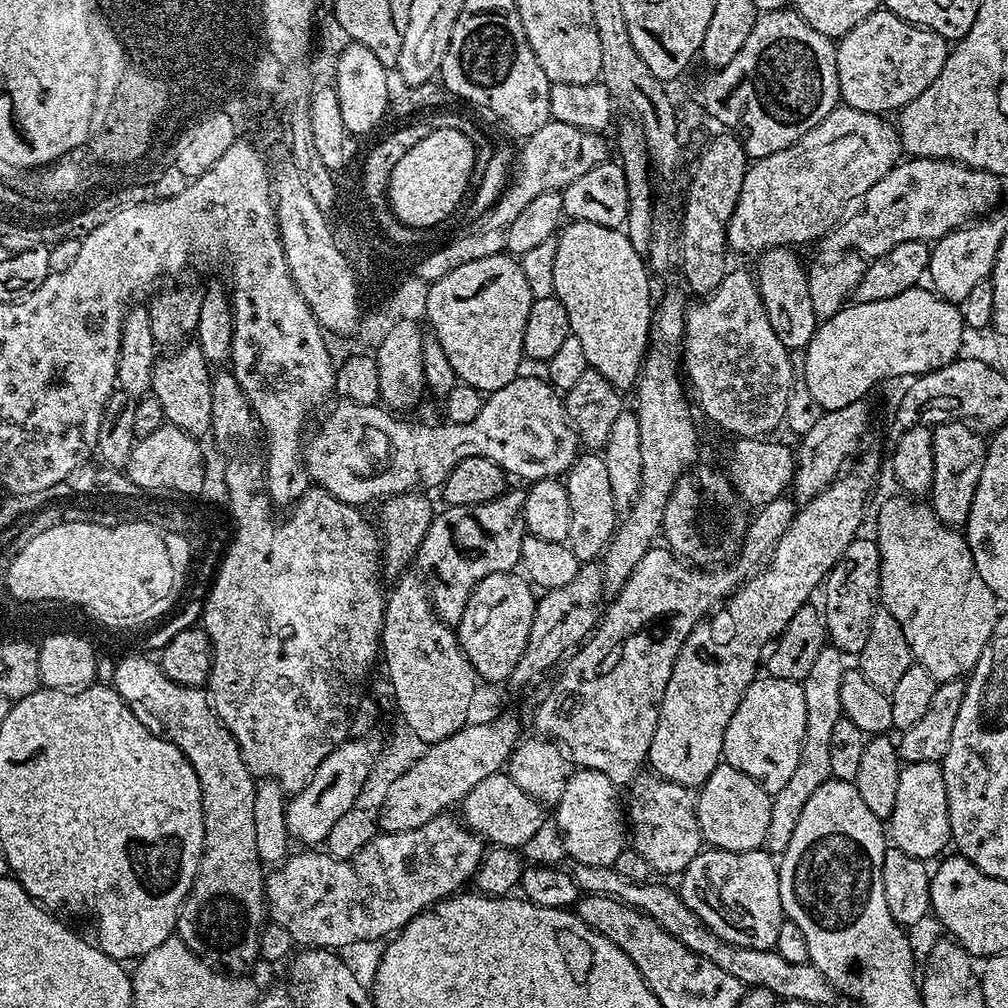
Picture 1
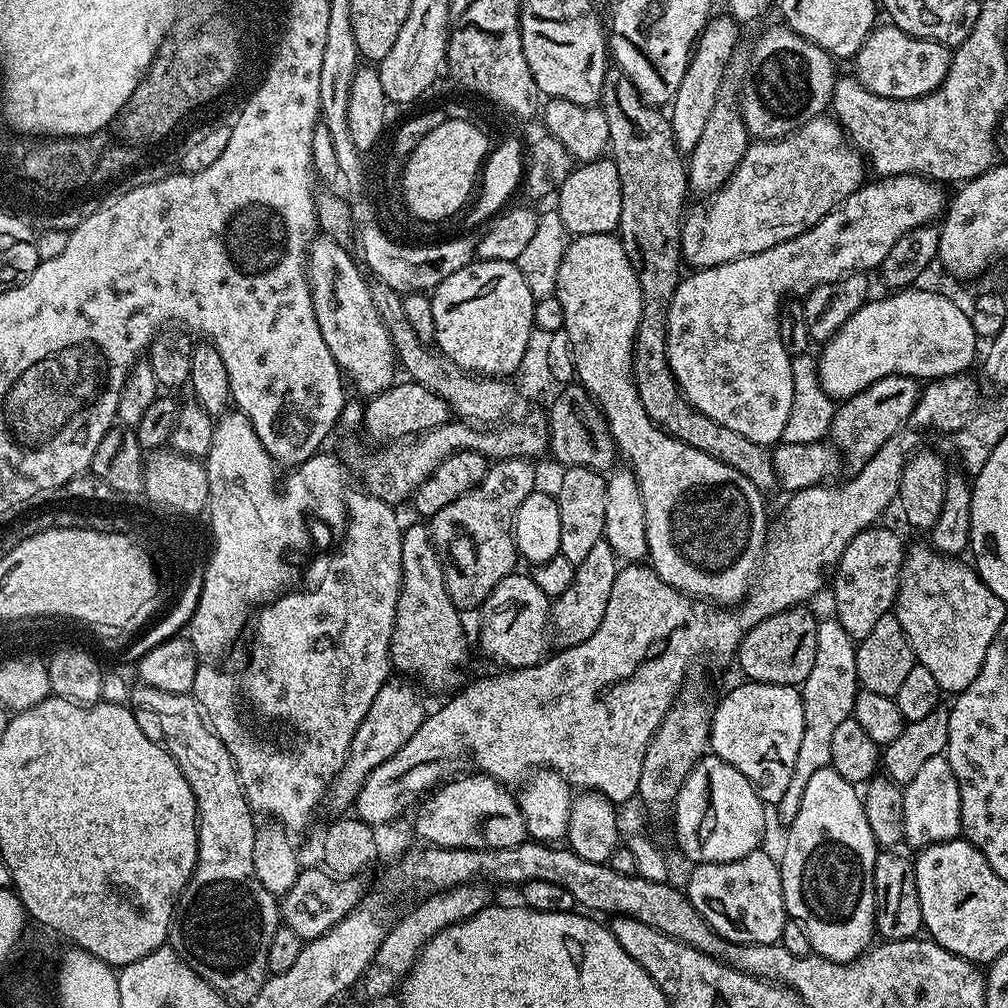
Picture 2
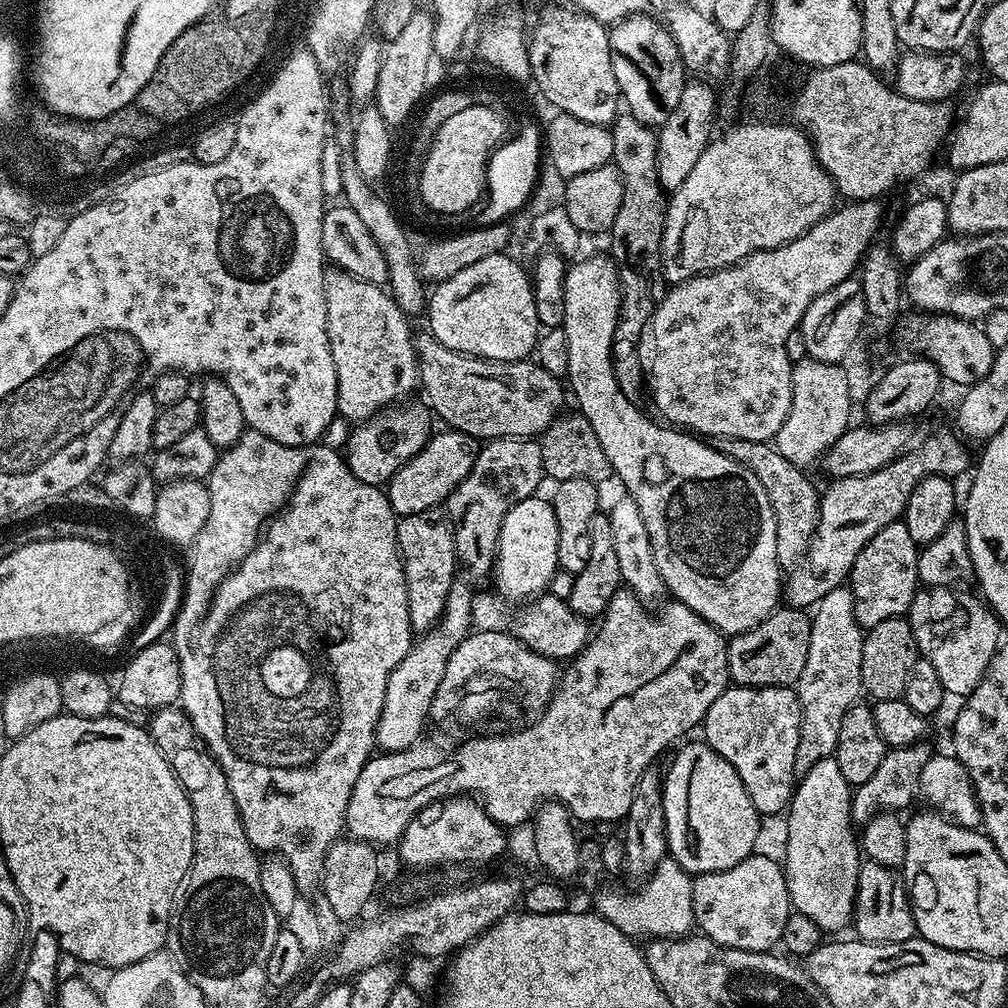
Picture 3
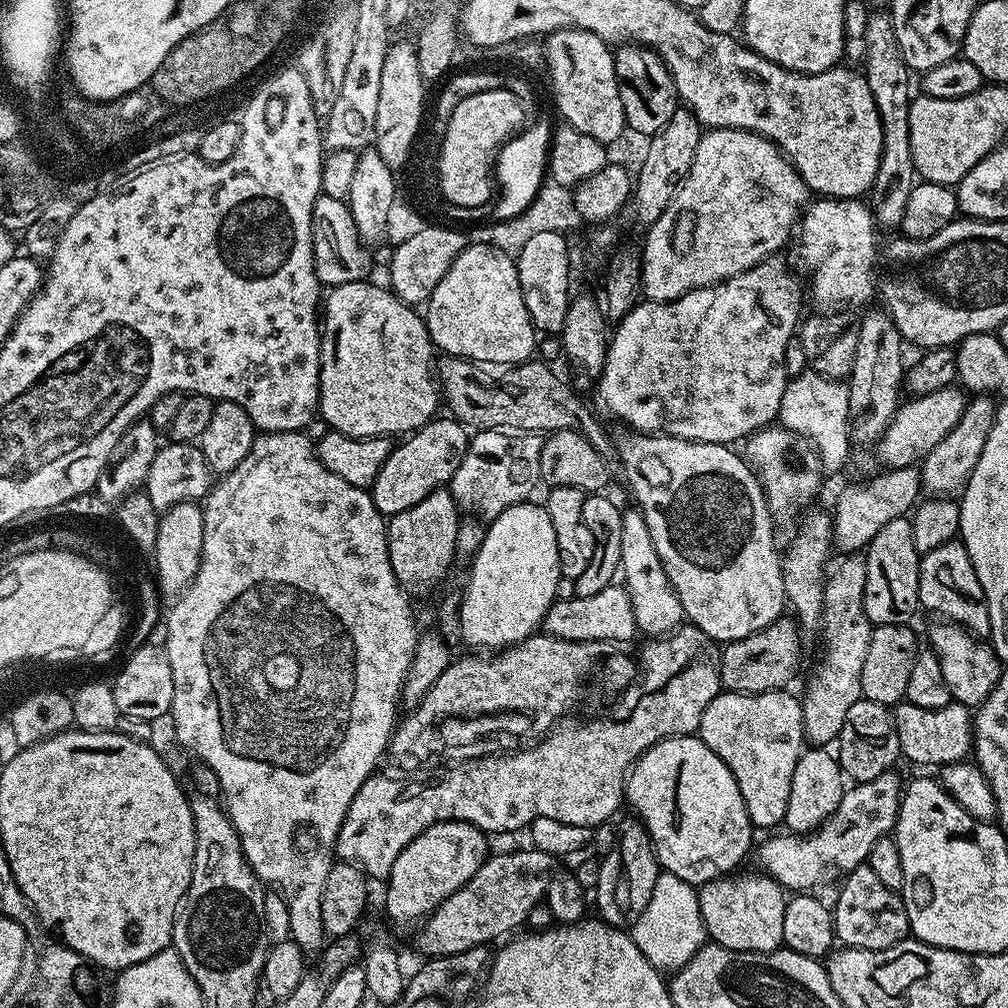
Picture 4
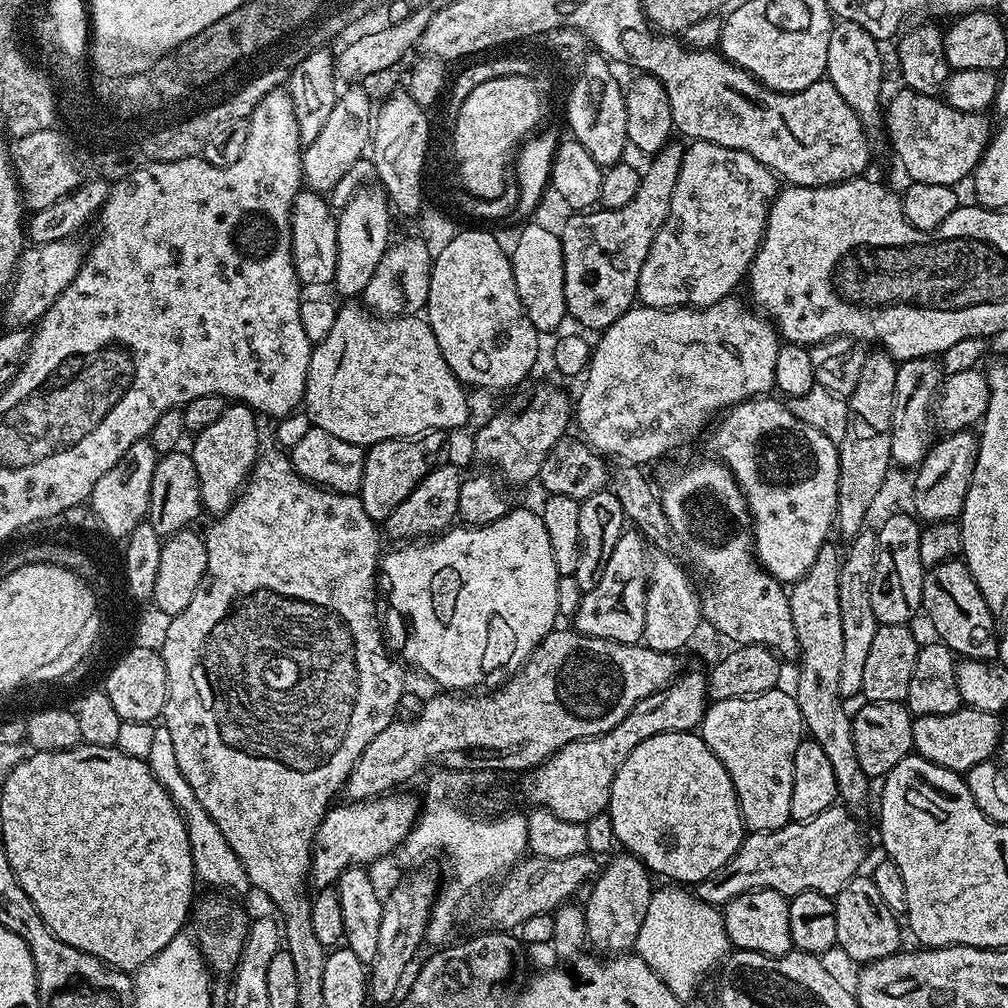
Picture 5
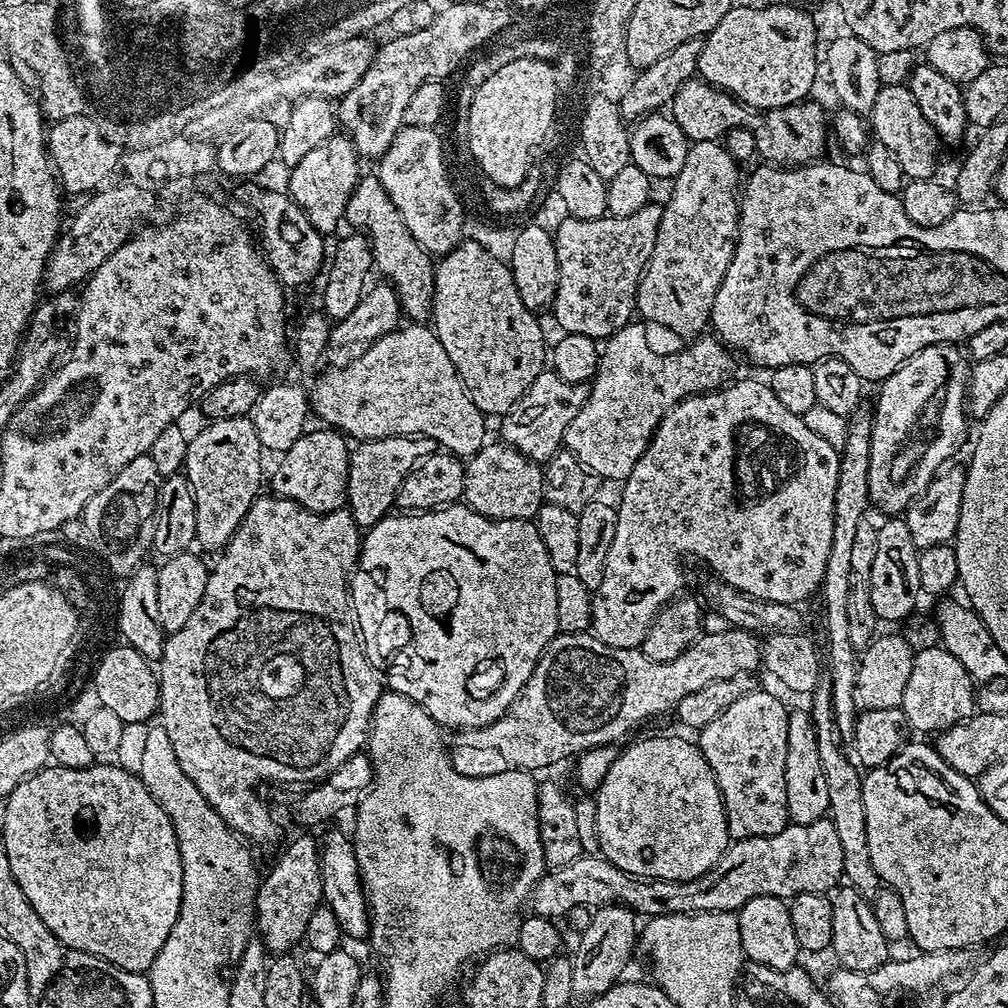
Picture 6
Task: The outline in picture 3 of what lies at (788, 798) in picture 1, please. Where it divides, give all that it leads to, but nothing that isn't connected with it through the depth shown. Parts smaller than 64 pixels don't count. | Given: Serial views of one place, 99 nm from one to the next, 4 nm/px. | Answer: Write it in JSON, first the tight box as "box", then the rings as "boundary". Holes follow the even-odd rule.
{"box":[794,587,865,777],"boundary":[[[851,587],[830,590],[826,598],[815,604],[810,619],[810,654],[806,654],[806,666],[802,666],[802,674],[794,685],[800,703],[798,750],[794,754],[797,777],[805,776],[814,762],[835,757],[838,730],[842,730],[842,714],[846,714],[846,710],[850,710],[850,706],[862,696],[860,679],[865,629],[854,618]]]}

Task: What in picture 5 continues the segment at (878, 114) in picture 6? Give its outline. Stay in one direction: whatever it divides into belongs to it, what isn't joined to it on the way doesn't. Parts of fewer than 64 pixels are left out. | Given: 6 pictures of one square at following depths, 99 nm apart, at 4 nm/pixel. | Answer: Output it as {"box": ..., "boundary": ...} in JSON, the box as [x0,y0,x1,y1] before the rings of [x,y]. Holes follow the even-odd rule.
{"box":[886,86,993,186],"boundary":[[[907,86],[901,89],[893,94],[886,107],[886,131],[887,143],[896,151],[909,176],[907,179],[953,186],[959,185],[959,180],[967,181],[993,135],[993,125],[988,125],[989,117],[983,112],[963,112],[943,99],[925,96]]]}

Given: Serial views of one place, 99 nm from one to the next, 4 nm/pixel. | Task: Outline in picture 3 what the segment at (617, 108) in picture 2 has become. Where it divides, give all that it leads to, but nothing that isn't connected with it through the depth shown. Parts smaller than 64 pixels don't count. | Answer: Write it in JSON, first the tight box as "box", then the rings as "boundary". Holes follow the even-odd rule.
{"box":[610,110,821,570],"boundary":[[[624,110],[617,115],[610,125],[610,131],[614,138],[614,154],[612,163],[622,174],[622,206],[618,206],[618,218],[614,218],[614,226],[610,230],[612,236],[612,249],[610,255],[616,262],[616,269],[620,272],[620,321],[614,334],[612,343],[612,365],[614,374],[618,378],[618,386],[626,398],[634,401],[641,399],[646,388],[646,373],[644,361],[640,358],[640,335],[648,326],[648,319],[654,314],[656,305],[660,303],[666,291],[666,281],[660,262],[660,247],[662,246],[662,234],[664,233],[664,215],[668,212],[668,200],[666,189],[660,184],[658,178],[658,146],[656,145],[657,133],[647,124],[638,122],[631,112]],[[722,436],[715,441],[714,447],[734,458],[734,462],[746,466],[746,470],[750,470],[750,474],[754,474],[754,478],[762,482],[762,490],[766,490],[766,498],[770,498],[770,506],[776,519],[778,562],[784,570],[797,567],[808,555],[808,547],[814,538],[820,517],[821,493],[818,488],[816,492],[815,486],[808,481],[808,472],[789,462],[768,442],[750,442],[746,438]]]}

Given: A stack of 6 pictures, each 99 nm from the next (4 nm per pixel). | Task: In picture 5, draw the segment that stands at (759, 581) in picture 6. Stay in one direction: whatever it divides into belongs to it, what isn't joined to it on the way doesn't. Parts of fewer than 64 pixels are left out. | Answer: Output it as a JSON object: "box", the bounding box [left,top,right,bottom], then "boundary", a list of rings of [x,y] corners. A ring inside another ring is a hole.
{"box":[574,394,840,644],"boundary":[[[765,394],[727,409],[715,421],[716,433],[712,436],[712,444],[720,451],[719,459],[736,477],[736,483],[748,502],[754,521],[754,555],[760,567],[781,585],[791,586],[804,577],[806,570],[810,570],[818,550],[822,550],[829,539],[828,531],[833,531],[837,510],[837,476],[840,473],[839,447],[818,429],[800,421],[787,403],[772,398]],[[625,530],[606,562],[605,573],[594,590],[584,594],[574,617],[575,631],[595,639],[640,644],[642,622],[646,622],[646,590],[650,571],[650,552],[639,532]]]}

